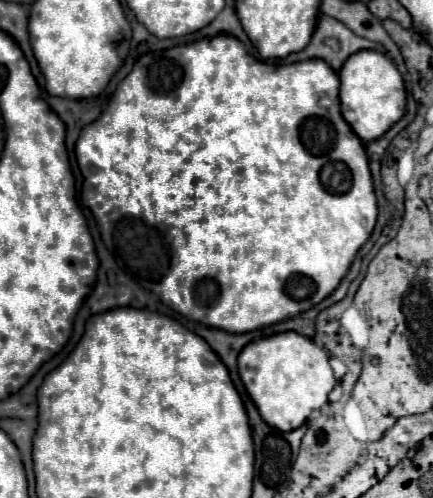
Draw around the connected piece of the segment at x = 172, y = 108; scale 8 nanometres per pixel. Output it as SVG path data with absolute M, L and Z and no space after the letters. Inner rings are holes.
M218 34L196 40L192 44L144 54L138 58L132 72L118 84L102 116L92 124L84 126L76 142L76 160L84 174L82 184L84 206L88 206L94 212L100 232L106 232L106 228L114 228L114 224L122 224L122 228L134 228L134 232L158 232L158 236L166 240L166 248L174 248L174 256L170 256L170 272L166 272L166 280L162 280L160 288L156 288L154 294L166 306L170 308L174 306L176 312L192 316L204 326L234 334L252 332L282 322L286 318L294 318L300 312L306 312L312 306L320 304L326 296L330 296L336 290L340 280L346 276L356 252L370 238L378 218L378 204L366 150L362 140L352 132L352 128L340 114L338 86L340 86L338 74L324 60L306 60L286 65L267 63L250 56L242 46L242 42L230 34ZM322 94L330 98L332 102L330 108L322 108L318 104ZM340 164L350 168L350 170L342 168L342 172L348 174L340 174L340 170L336 168ZM336 176L350 176L350 178L340 178L336 182L334 180Z

